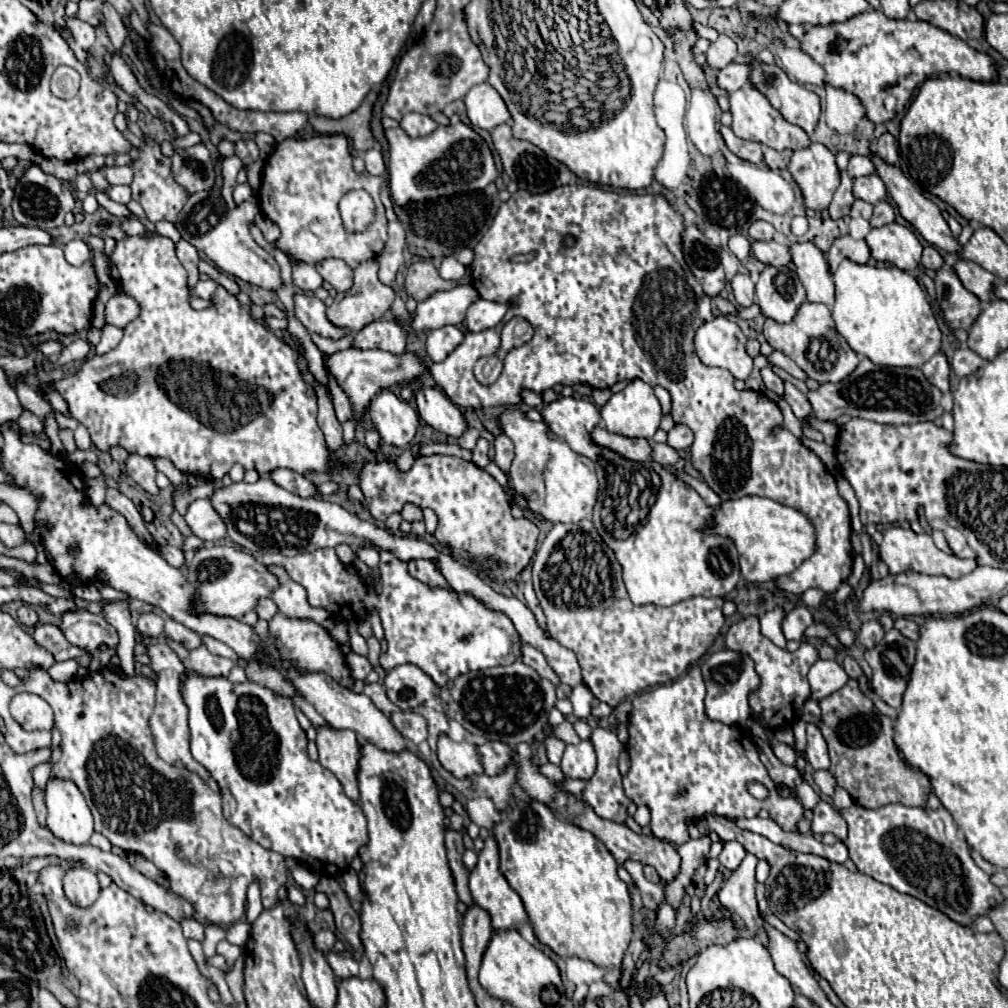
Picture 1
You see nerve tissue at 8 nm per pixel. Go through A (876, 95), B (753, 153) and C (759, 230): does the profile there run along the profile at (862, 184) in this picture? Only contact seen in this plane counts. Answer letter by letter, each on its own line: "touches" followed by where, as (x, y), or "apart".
A: apart
B: apart
C: apart

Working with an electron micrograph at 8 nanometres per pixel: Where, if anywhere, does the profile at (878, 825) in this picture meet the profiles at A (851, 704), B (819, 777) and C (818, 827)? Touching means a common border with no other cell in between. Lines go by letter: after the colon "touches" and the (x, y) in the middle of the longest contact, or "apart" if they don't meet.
A: touches (888, 804)
B: apart
C: touches (846, 824)

